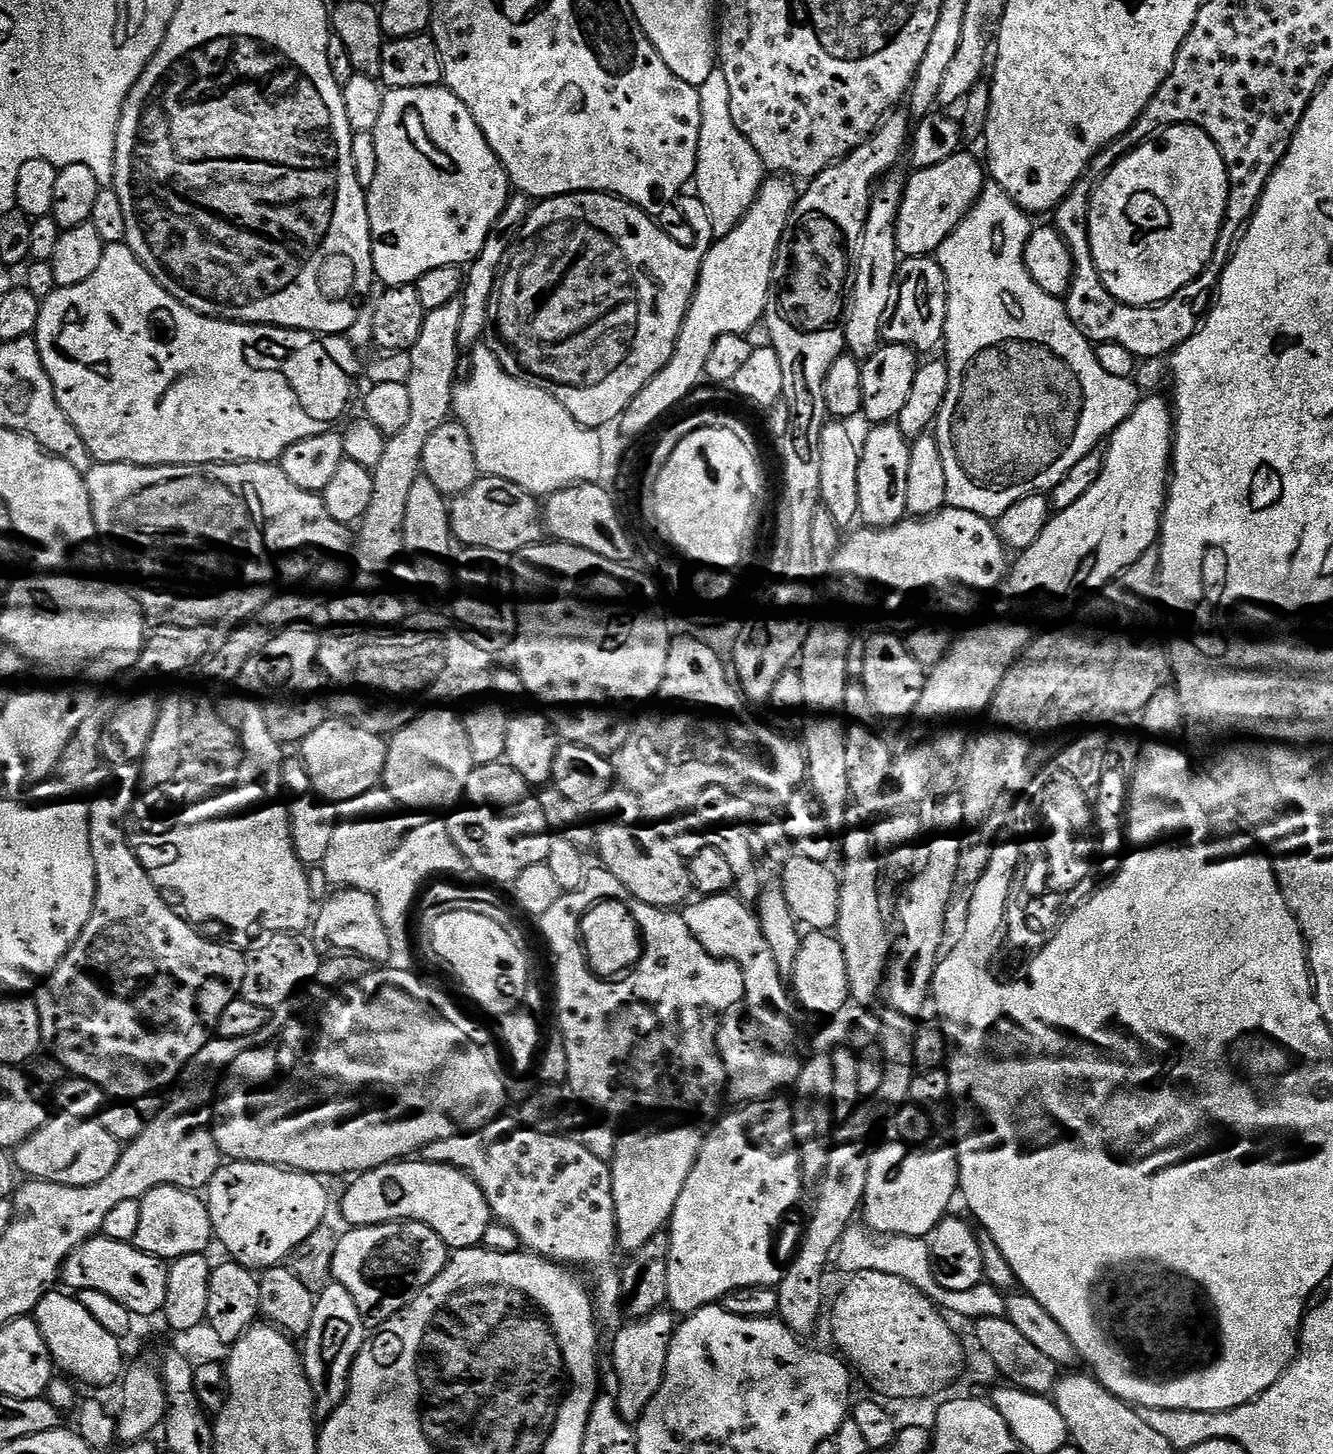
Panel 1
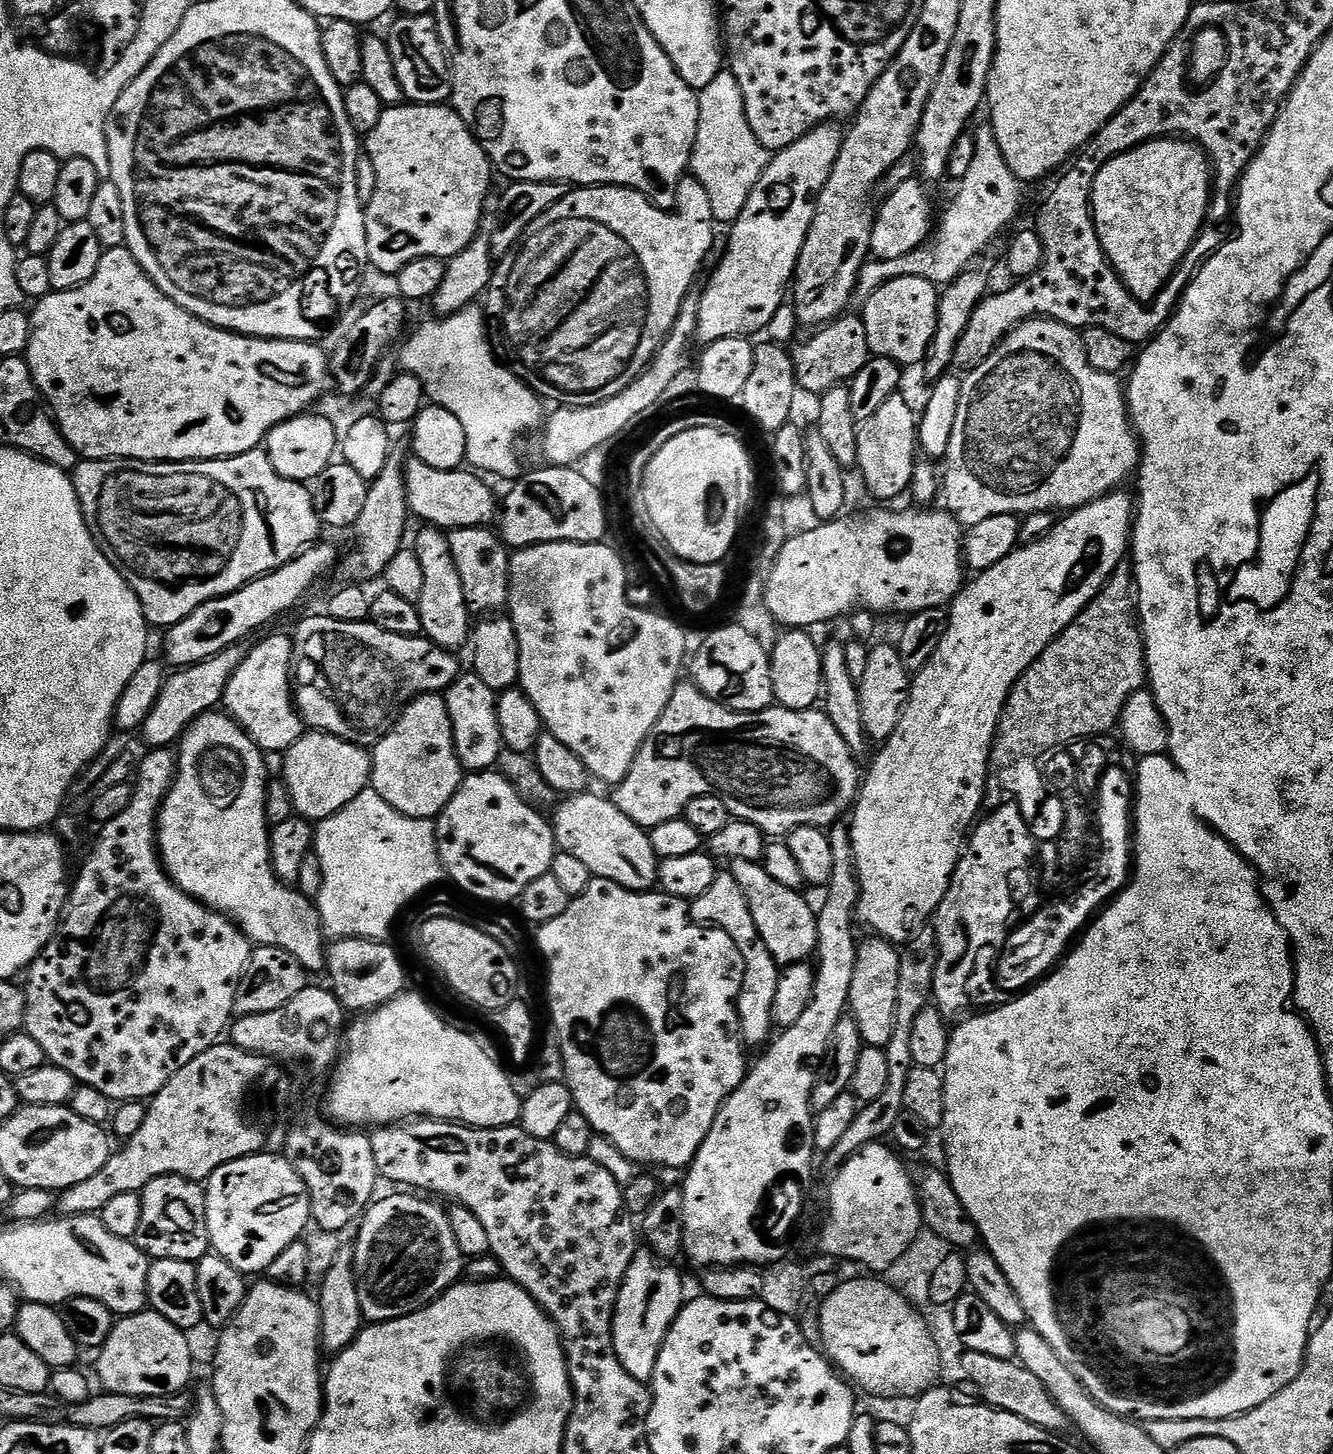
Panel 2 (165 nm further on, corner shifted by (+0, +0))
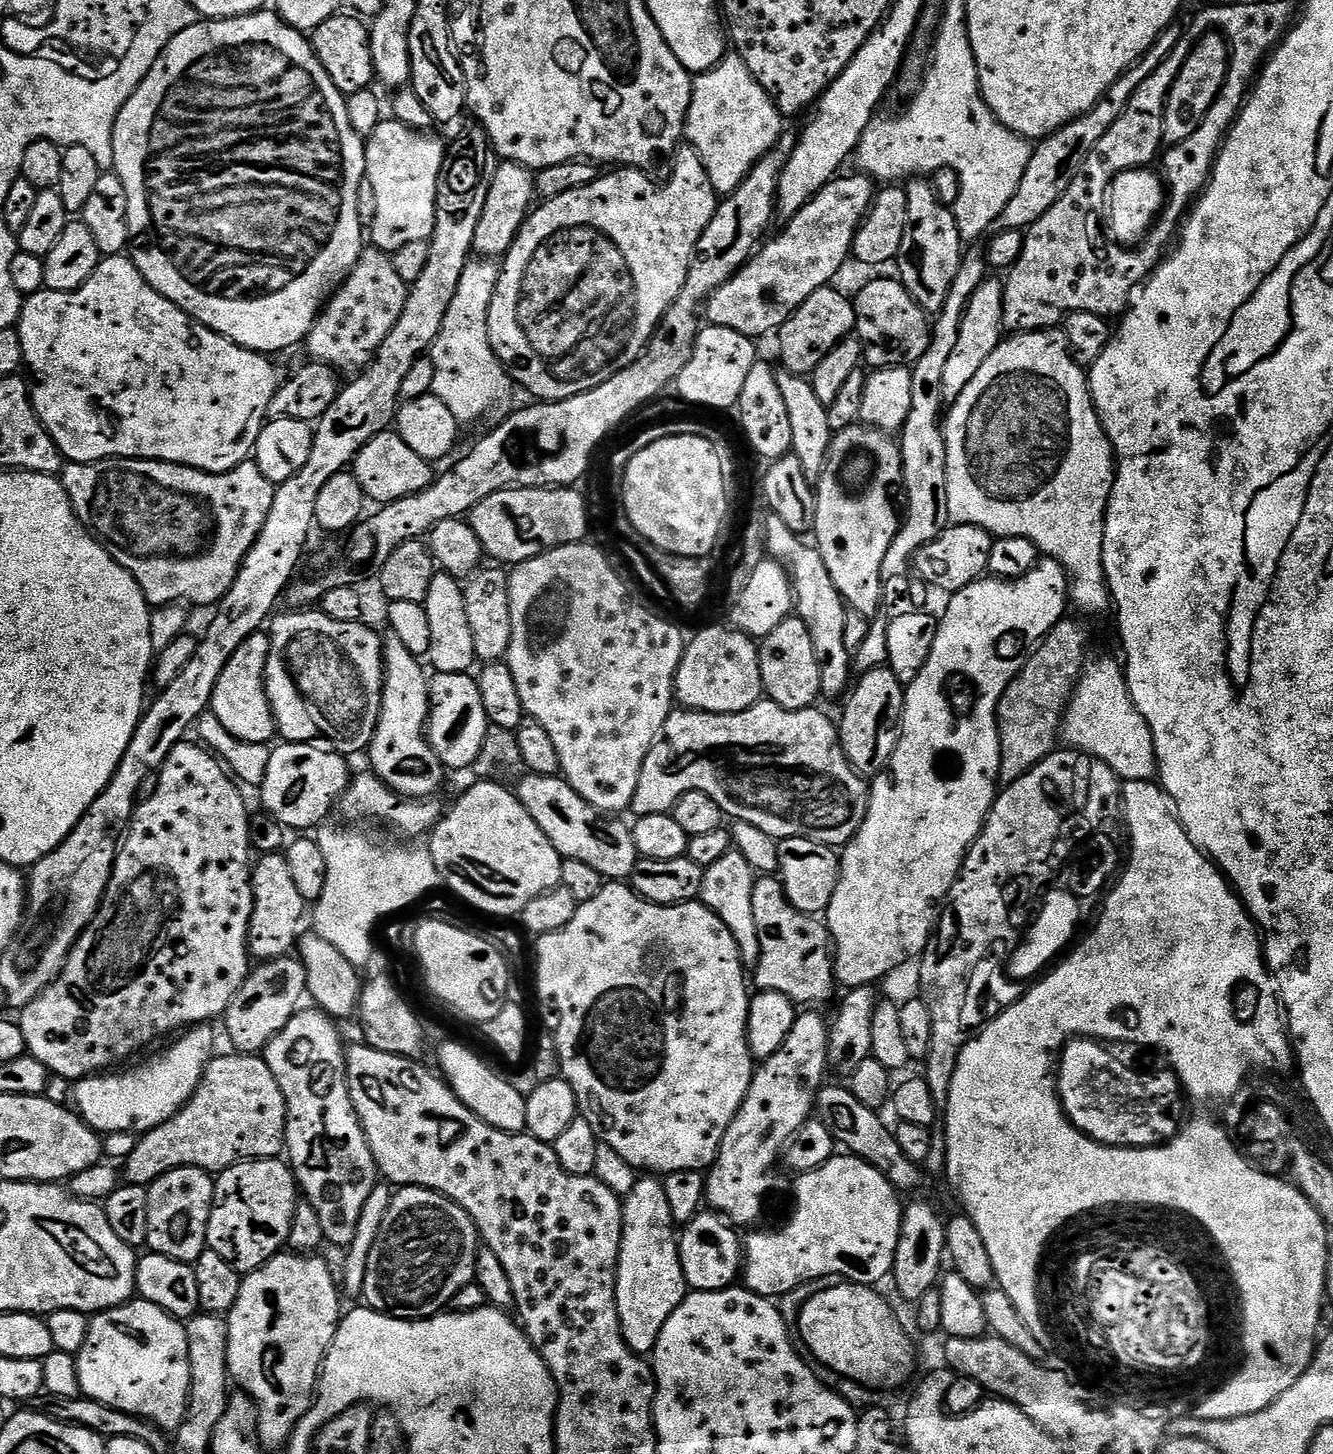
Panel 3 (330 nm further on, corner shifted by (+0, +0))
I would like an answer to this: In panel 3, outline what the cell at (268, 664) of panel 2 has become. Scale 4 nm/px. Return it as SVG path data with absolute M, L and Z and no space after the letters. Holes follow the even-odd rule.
M267 631L255 632L226 662L222 670L222 678L218 678L218 686L212 691L210 705L211 715L226 726L226 730L234 738L251 744L271 745L277 739L276 719L272 713L272 704L264 689L264 671L266 658L270 654L270 635Z

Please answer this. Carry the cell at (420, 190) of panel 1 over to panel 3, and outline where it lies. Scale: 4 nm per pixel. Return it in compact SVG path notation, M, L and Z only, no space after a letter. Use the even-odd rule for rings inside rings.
M391 118L381 119L364 150L366 179L374 186L376 217L370 240L383 252L393 253L414 242L429 241L436 221L436 187L446 167L444 144L432 134L416 132Z

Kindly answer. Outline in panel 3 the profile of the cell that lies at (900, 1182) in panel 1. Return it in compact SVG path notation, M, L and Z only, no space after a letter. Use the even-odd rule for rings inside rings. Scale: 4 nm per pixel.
M837 1154L831 1160L818 1170L803 1173L799 1177L800 1180L796 1184L796 1213L792 1216L792 1224L785 1226L781 1232L756 1232L752 1237L743 1241L744 1263L742 1265L742 1284L749 1292L758 1294L759 1296L767 1296L769 1298L787 1297L796 1287L802 1286L803 1283L810 1282L812 1279L822 1278L824 1275L838 1274L845 1278L845 1281L853 1284L866 1284L875 1286L882 1277L891 1273L894 1266L894 1254L898 1250L898 1238L900 1237L900 1218L902 1215L901 1197L898 1195L891 1182L888 1181L882 1173L874 1166L870 1166L865 1160L859 1156L851 1154Z

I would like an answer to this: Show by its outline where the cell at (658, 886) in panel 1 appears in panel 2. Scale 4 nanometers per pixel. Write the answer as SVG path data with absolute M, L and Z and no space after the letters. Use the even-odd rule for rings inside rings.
M577 794L559 801L558 807L555 809L554 815L551 817L550 823L553 832L556 833L556 847L559 851L566 854L574 854L574 858L582 861L592 872L593 877L598 880L609 880L623 888L629 888L631 892L647 892L655 889L658 884L658 857L654 846L652 845L651 835L645 829L639 828L630 818L626 818L626 814L622 814L622 810L618 810L618 806L611 799L603 800L600 796L588 796L589 794Z

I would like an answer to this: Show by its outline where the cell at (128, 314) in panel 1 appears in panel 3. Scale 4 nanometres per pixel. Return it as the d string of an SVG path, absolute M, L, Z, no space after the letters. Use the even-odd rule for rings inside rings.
M121 254L119 256L105 256L101 259L99 266L94 270L94 274L90 274L90 278L78 290L73 292L35 292L33 296L27 297L23 301L20 318L18 321L18 331L22 338L22 354L27 371L32 371L30 395L32 398L32 409L36 412L36 417L43 422L44 428L52 435L52 441L60 447L60 455L65 461L73 464L93 464L96 460L164 460L168 464L184 464L188 468L197 468L203 472L229 472L234 470L240 464L245 463L253 455L256 447L256 440L260 437L260 431L263 430L268 415L268 407L270 406L270 398L274 398L274 394L280 388L282 376L276 373L276 368L271 364L269 357L262 352L252 352L248 348L236 344L233 340L226 339L225 336L219 336L216 332L211 332L204 324L199 324L197 320L187 316L174 302L170 302L162 294L158 294L158 290L152 288L152 283L147 280L138 270L138 266L133 262L131 255Z

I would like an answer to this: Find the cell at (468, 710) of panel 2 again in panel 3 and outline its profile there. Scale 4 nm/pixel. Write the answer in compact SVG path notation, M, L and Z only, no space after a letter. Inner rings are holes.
M436 672L428 681L428 697L430 706L426 735L434 754L438 754L445 769L471 769L474 758L478 758L478 750L482 750L482 742L486 742L489 725L477 677L468 672Z

